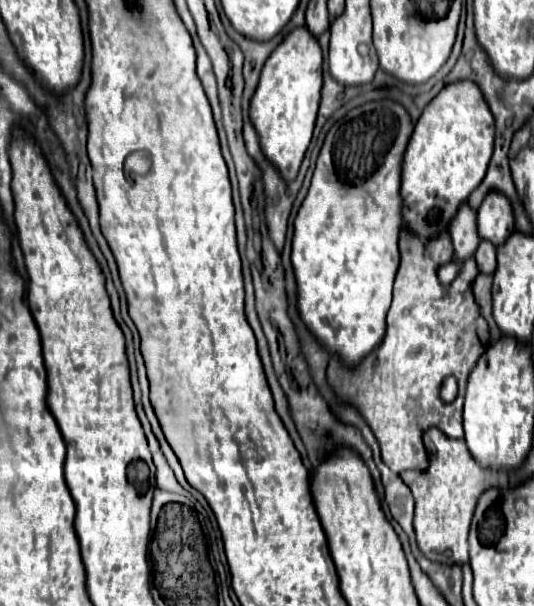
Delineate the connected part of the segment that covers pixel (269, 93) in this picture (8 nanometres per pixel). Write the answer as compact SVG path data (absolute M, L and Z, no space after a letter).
M302 26L292 30L282 44L266 60L258 88L250 102L250 120L258 132L262 154L282 174L284 182L292 182L310 146L314 122L318 114L322 90L322 50L318 40Z

